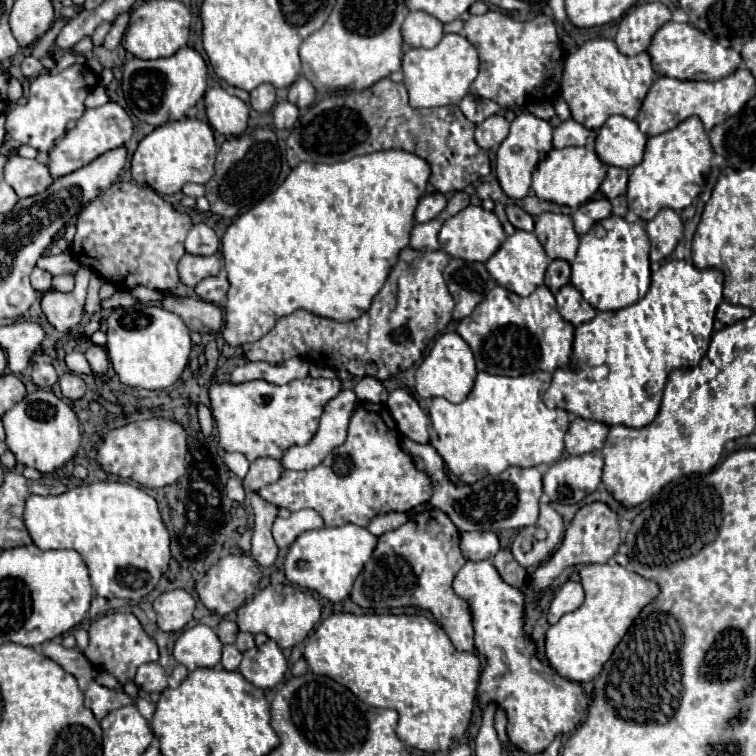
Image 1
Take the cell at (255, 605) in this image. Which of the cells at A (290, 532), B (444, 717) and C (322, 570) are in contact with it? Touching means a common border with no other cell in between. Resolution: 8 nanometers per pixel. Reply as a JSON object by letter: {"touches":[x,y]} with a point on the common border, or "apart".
{"A":"apart","B":{"touches":[311,631]},"C":{"touches":[300,586]}}

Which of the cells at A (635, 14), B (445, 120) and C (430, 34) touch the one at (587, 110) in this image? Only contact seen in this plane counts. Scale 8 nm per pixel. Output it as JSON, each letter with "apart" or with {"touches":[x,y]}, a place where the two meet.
{"A":{"touches":[625,53]},"B":"apart","C":"apart"}

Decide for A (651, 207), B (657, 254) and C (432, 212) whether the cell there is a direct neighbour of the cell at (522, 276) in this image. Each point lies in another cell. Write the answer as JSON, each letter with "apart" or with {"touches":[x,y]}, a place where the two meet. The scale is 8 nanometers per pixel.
{"A":"apart","B":"apart","C":"apart"}

